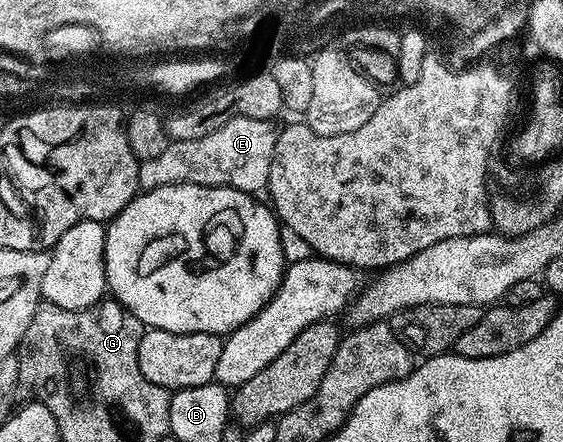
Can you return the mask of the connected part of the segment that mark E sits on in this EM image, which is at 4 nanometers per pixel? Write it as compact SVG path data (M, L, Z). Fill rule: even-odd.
M236 118L227 120L223 128L215 128L215 132L207 136L199 136L199 140L170 141L160 156L140 163L138 187L147 191L186 182L204 186L230 186L256 195L257 190L264 191L269 185L278 133L276 121Z

